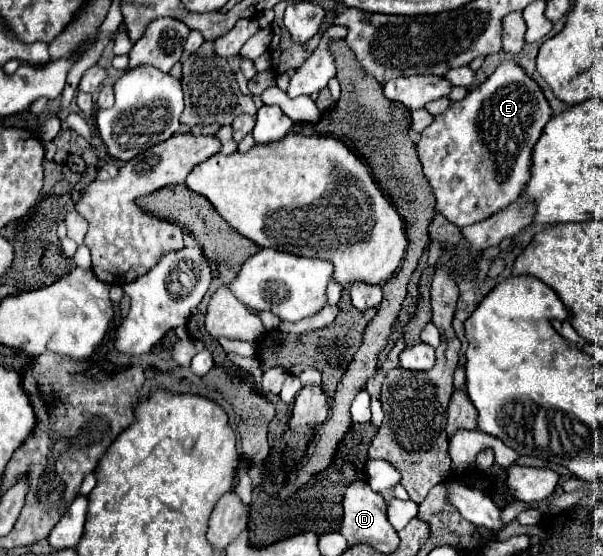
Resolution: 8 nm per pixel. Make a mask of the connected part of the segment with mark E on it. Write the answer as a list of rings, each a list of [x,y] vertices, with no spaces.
[[[512,61],[502,63],[478,89],[472,89],[462,101],[454,101],[446,113],[436,115],[432,125],[422,131],[422,139],[416,145],[424,173],[436,197],[436,209],[456,227],[466,227],[512,205],[530,179],[532,147],[550,117],[552,111],[540,87]]]

